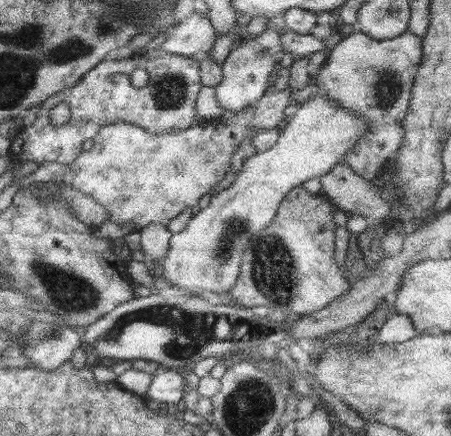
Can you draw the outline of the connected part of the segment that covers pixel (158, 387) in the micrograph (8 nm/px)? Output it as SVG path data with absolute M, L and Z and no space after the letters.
M160 369L152 377L147 395L150 400L156 400L162 406L181 404L187 390L185 371L173 369Z

